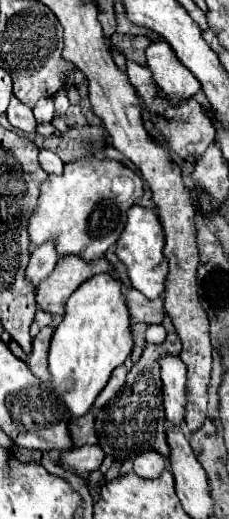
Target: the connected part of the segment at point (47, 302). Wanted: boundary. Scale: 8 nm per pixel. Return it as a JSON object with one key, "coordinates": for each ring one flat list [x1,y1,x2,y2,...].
{"coordinates":[[66,255,66,259,58,259,58,265,54,271,42,279,38,285,36,301,40,309,52,313,52,315,64,315,64,305,68,297,92,275,110,271,112,265,102,257,94,263,86,263,84,259,78,259,78,255]]}

